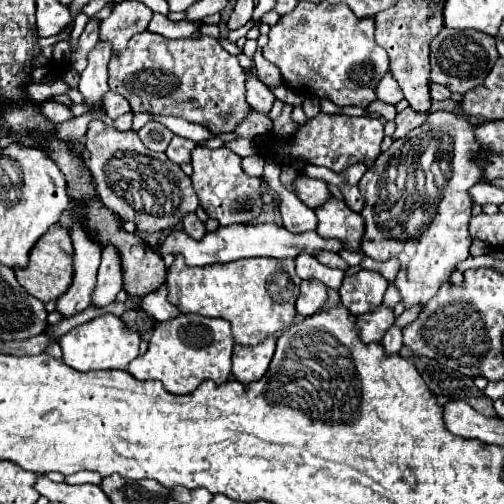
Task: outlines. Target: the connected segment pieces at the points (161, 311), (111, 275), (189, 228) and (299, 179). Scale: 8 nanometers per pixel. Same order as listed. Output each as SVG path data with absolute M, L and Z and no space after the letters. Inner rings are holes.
M162 286L158 292L154 294L148 294L142 298L142 306L148 314L152 314L158 322L166 322L166 320L172 320L180 314L180 310L176 306L172 306L168 300L166 300L166 286Z
M104 246L102 252L102 264L98 268L98 282L92 292L90 306L104 308L110 302L114 302L116 294L122 290L122 266L118 258L118 250L112 246Z
M188 214L188 216L184 216L184 232L188 232L192 238L202 238L204 234L206 234L206 228L204 228L204 224L198 220L198 216L196 214Z
M302 172L296 176L292 186L294 186L294 194L310 208L318 208L318 204L326 202L326 198L330 196L326 182L310 178L310 176L302 174Z

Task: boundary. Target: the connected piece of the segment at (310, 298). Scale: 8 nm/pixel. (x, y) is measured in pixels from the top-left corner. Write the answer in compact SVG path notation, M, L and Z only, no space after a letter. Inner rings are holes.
M304 280L300 284L300 294L296 298L296 312L300 316L312 316L322 310L326 302L326 286L320 280Z

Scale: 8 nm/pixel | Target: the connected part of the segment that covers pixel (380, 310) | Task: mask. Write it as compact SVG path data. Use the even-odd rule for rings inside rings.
M378 306L376 310L370 310L356 318L356 326L360 330L360 338L364 344L380 342L392 324L394 324L394 310L388 306Z

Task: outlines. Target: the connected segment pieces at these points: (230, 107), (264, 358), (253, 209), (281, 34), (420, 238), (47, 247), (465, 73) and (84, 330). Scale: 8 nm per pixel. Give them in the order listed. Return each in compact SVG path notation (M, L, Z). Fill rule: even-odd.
M140 32L130 38L128 46L116 52L108 64L108 86L112 92L124 96L134 112L150 112L164 116L180 116L188 122L206 126L214 136L230 134L250 114L252 106L246 102L246 76L238 64L238 58L228 54L220 40L214 36L200 38L164 38L154 32Z
M268 336L264 342L256 346L234 346L232 354L232 374L240 382L254 382L264 376L268 364L274 356L276 336Z
M196 146L192 150L192 184L194 190L198 192L200 206L206 210L206 214L214 220L218 220L222 226L230 224L252 224L262 212L262 188L260 188L260 178L250 178L242 170L242 158L234 154L230 148L202 148Z
M298 2L298 6L280 18L276 26L270 28L270 40L262 48L264 58L280 68L282 82L294 88L302 96L328 98L336 106L362 106L368 108L376 100L376 86L388 72L388 54L374 40L374 18L356 18L346 4L310 4Z
M434 110L428 114L424 126L412 128L410 134L394 140L392 148L382 152L358 182L366 200L362 208L362 250L374 260L398 258L402 262L402 270L394 284L398 286L406 308L412 304L426 304L436 290L448 282L456 264L470 256L472 238L468 232L468 220L472 216L472 198L468 190L480 182L484 168L476 162L482 144L478 144L474 128L476 124L466 116L448 110ZM442 130L446 130L446 134L440 136ZM450 138L454 138L454 148ZM430 170L440 170L440 176L444 176L444 180L440 180L440 196L428 196L420 184L424 180L422 172ZM394 218L406 218L406 240L396 238L400 228L396 228Z
M52 226L34 246L34 250L30 252L30 266L26 266L26 270L18 270L16 278L20 282L20 286L34 298L38 298L40 302L50 302L60 298L72 282L74 276L74 248L72 248L72 240L68 236L68 232L64 228Z
M442 28L442 32L430 44L430 66L432 66L430 80L448 86L452 92L466 94L468 90L476 88L480 82L484 82L496 58L498 58L496 40L490 38L488 34L478 34L474 30Z
M102 314L86 324L80 324L66 332L60 338L62 346L62 360L68 366L74 366L78 372L90 372L90 370L126 370L128 364L138 356L138 346L140 346L140 336L132 332L126 322L114 314Z

